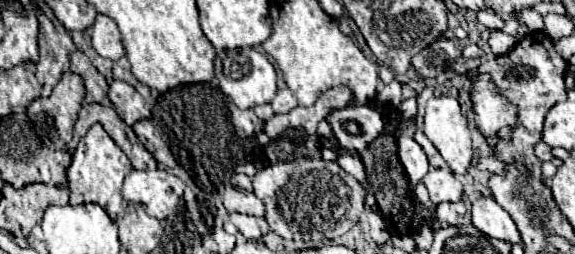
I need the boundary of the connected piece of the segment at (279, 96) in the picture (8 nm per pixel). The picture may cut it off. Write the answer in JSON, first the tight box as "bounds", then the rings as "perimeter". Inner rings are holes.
{"bounds":[270,88,298,114],"perimeter":[[[282,88],[282,90],[278,90],[276,92],[276,96],[274,96],[274,100],[270,102],[272,104],[272,108],[274,108],[274,112],[278,114],[278,112],[290,112],[292,108],[296,108],[298,106],[298,102],[296,102],[296,96],[294,96],[294,92],[290,90],[290,88]]]}

